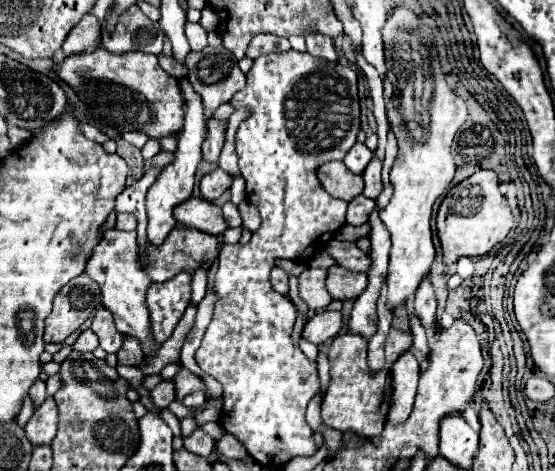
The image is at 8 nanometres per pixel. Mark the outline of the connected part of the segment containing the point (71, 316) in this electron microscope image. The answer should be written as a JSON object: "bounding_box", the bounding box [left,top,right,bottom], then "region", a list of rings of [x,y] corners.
{"bounding_box":[44,274,100,342],"region":[[[80,274],[70,280],[54,298],[54,308],[46,318],[44,342],[64,342],[88,318],[94,316],[98,304],[100,288],[90,276]]]}

